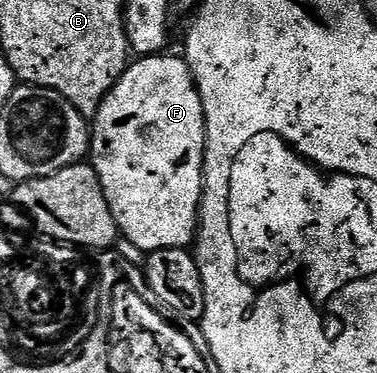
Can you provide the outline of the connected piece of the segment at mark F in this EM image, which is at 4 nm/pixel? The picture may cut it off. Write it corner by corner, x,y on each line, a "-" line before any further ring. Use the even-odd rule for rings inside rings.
179,55
142,56
129,63
124,73
102,102
90,124
90,163
102,182
102,190
106,194
106,202
110,202
110,214
114,214
114,222
119,235
124,236
136,248
141,248
144,254
149,254
167,248
187,249
195,241
200,218
200,197
204,195
204,143
206,142
206,118
202,110
202,98
196,89
192,71
187,60

